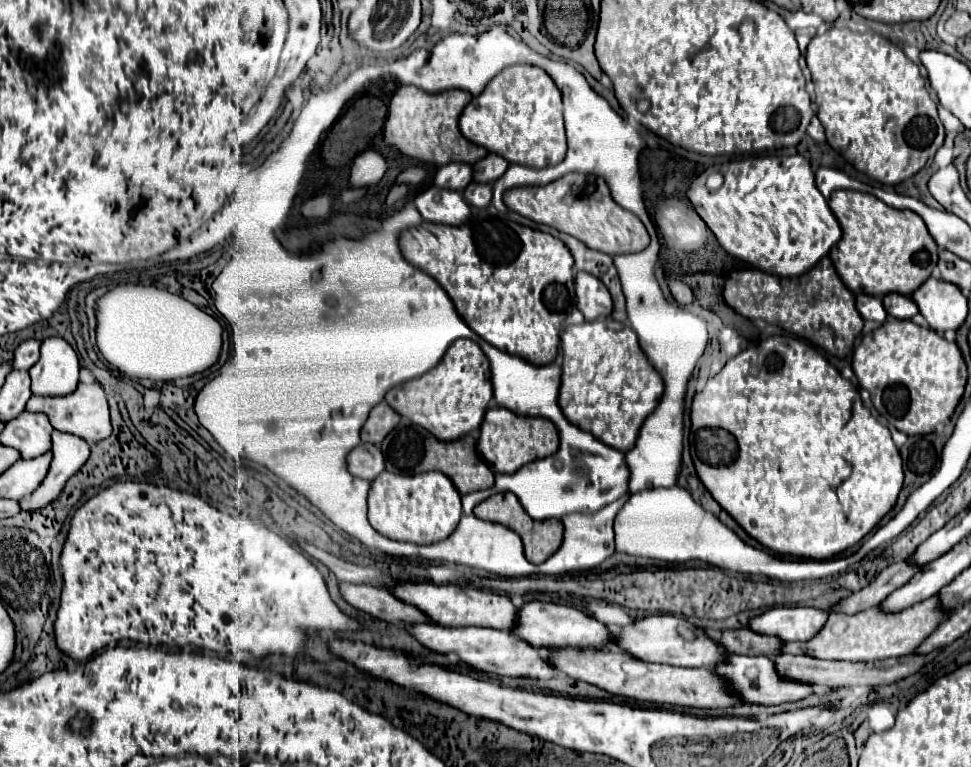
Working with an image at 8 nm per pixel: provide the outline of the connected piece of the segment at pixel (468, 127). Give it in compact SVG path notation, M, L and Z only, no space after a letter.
M534 65L506 67L462 111L460 131L466 139L502 155L508 163L526 167L556 165L566 155L562 93L550 75Z

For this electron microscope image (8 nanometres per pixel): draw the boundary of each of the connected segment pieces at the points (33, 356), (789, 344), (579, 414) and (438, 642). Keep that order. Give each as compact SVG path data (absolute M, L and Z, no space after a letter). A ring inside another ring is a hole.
M26 339L14 351L14 369L30 369L40 357L40 341Z
M774 335L768 337L756 345L750 345L748 349L740 351L736 357L728 359L724 369L716 375L710 377L704 391L696 393L694 403L692 403L692 423L704 425L702 429L696 427L696 441L692 443L694 449L694 465L700 481L704 487L712 493L712 497L720 503L722 509L726 509L736 523L758 543L764 547L782 553L782 555L794 555L794 557L808 557L808 559L828 559L836 553L842 553L844 549L856 545L864 535L868 535L880 521L882 517L892 511L896 505L898 493L904 483L904 467L902 467L902 457L896 445L892 443L890 431L886 425L882 425L862 403L858 389L844 379L834 365L830 365L814 347L808 343L790 337L790 335ZM698 433L710 437L698 441Z
M610 317L586 321L582 325L570 325L562 333L562 351L564 363L558 403L566 419L618 451L630 451L644 419L656 409L664 393L664 381L640 349L636 333Z
M422 623L412 627L414 637L428 649L436 653L456 653L464 663L472 665L478 671L500 675L500 677L532 677L532 679L552 679L554 667L546 663L546 657L538 653L538 649L530 647L518 635L494 629L478 629L478 627L442 627L436 623Z

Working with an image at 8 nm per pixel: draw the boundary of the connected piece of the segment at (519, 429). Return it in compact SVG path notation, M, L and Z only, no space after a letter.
M490 407L484 415L478 439L478 451L494 473L514 473L534 459L554 455L560 447L560 437L552 421L542 417L522 417L504 407Z

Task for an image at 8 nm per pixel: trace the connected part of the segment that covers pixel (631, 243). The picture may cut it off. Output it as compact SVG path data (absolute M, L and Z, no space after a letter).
M568 173L542 187L510 189L504 193L504 203L510 211L516 211L536 223L550 225L568 235L574 235L590 249L598 249L612 257L620 253L638 253L650 243L650 235L644 223L634 213L614 203L604 179L594 175Z

